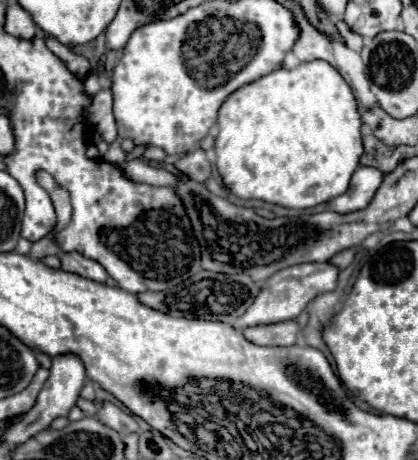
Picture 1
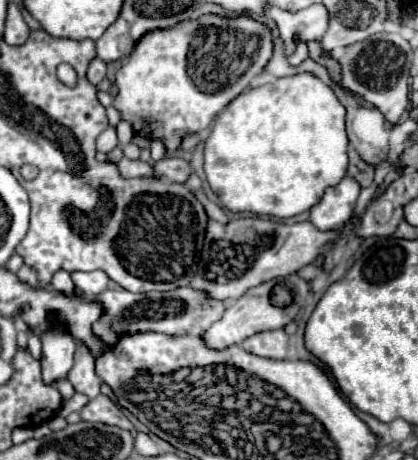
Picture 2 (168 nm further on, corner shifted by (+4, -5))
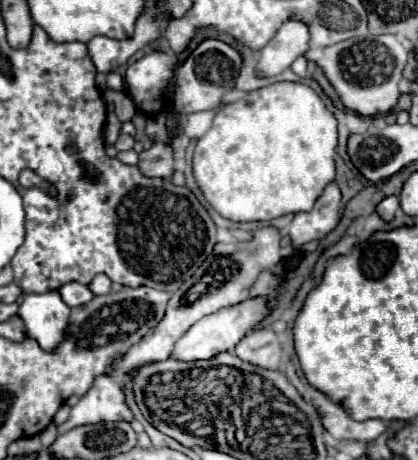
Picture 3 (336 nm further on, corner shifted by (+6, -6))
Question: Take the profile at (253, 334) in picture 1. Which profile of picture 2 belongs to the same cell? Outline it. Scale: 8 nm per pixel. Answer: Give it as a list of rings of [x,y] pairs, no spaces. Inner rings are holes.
[[[284,330],[260,332],[260,334],[254,334],[254,336],[246,338],[240,346],[244,350],[256,354],[256,356],[282,360],[288,354],[288,334]]]

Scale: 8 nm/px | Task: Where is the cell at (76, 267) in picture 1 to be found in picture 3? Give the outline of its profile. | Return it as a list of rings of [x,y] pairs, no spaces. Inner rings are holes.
[[[96,275],[94,283],[90,283],[90,289],[94,295],[106,295],[112,289],[112,281],[106,275]]]

